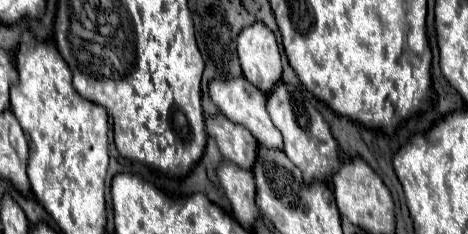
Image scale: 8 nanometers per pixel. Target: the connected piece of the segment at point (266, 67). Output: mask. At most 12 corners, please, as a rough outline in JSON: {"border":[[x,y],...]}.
{"border":[[261,22],[243,28],[237,54],[247,82],[269,94],[281,54]]}

